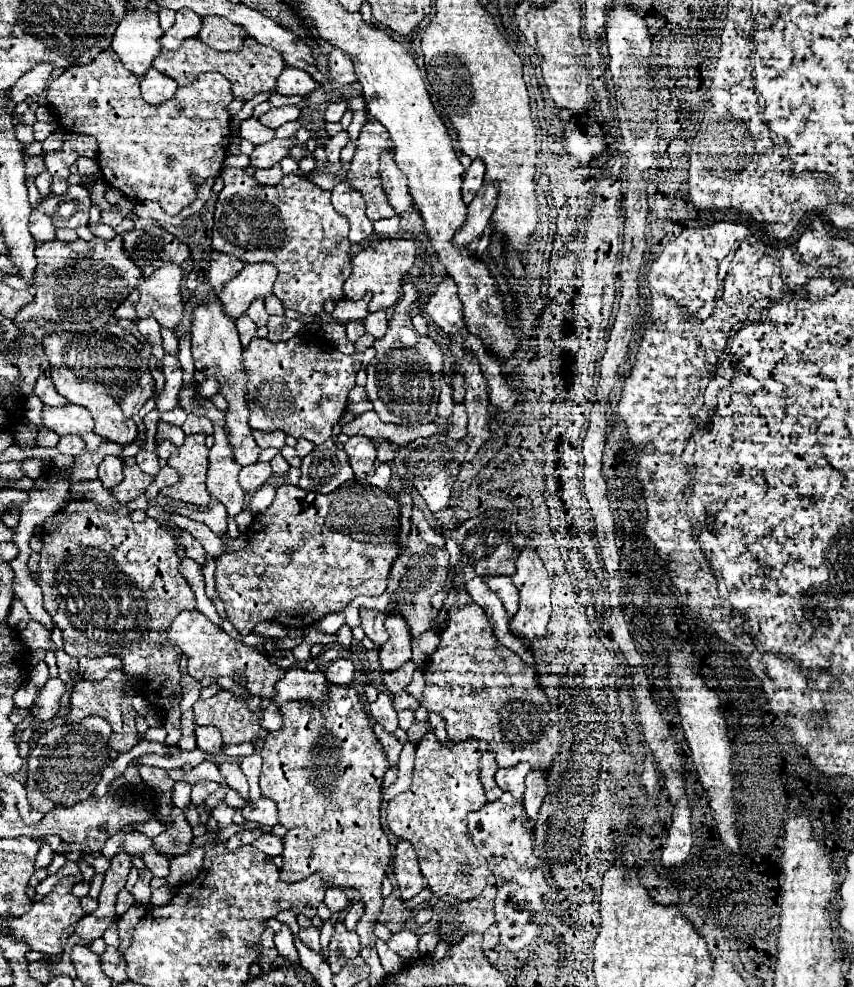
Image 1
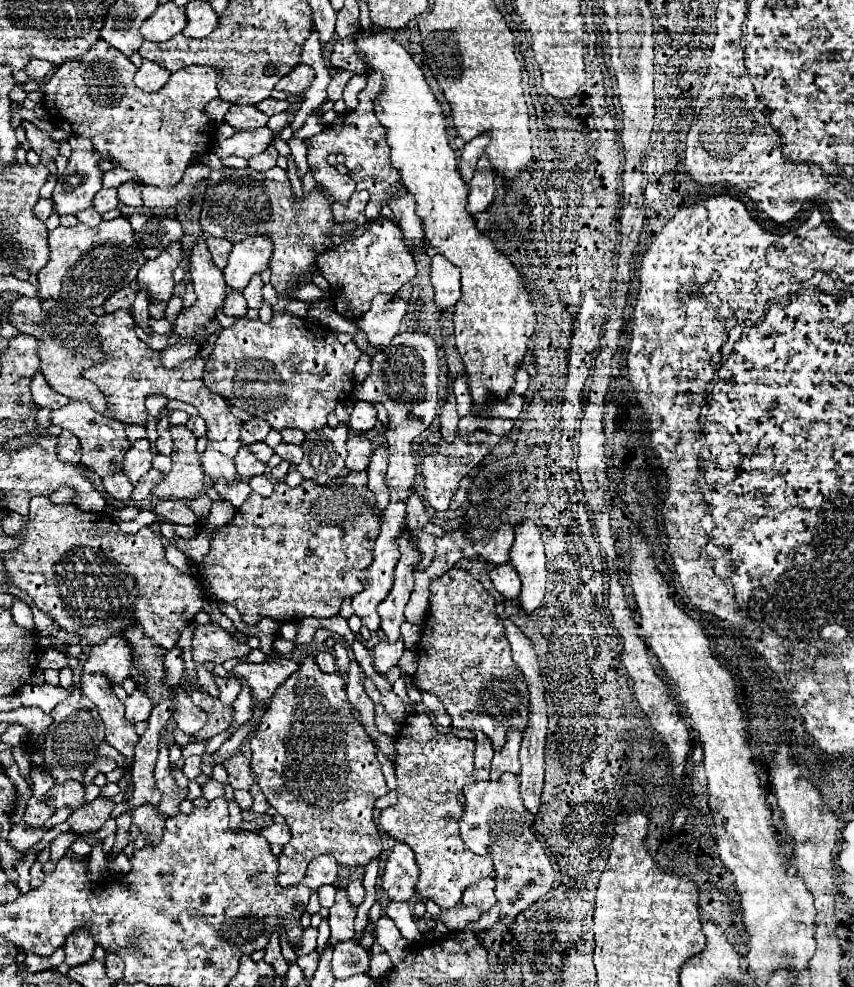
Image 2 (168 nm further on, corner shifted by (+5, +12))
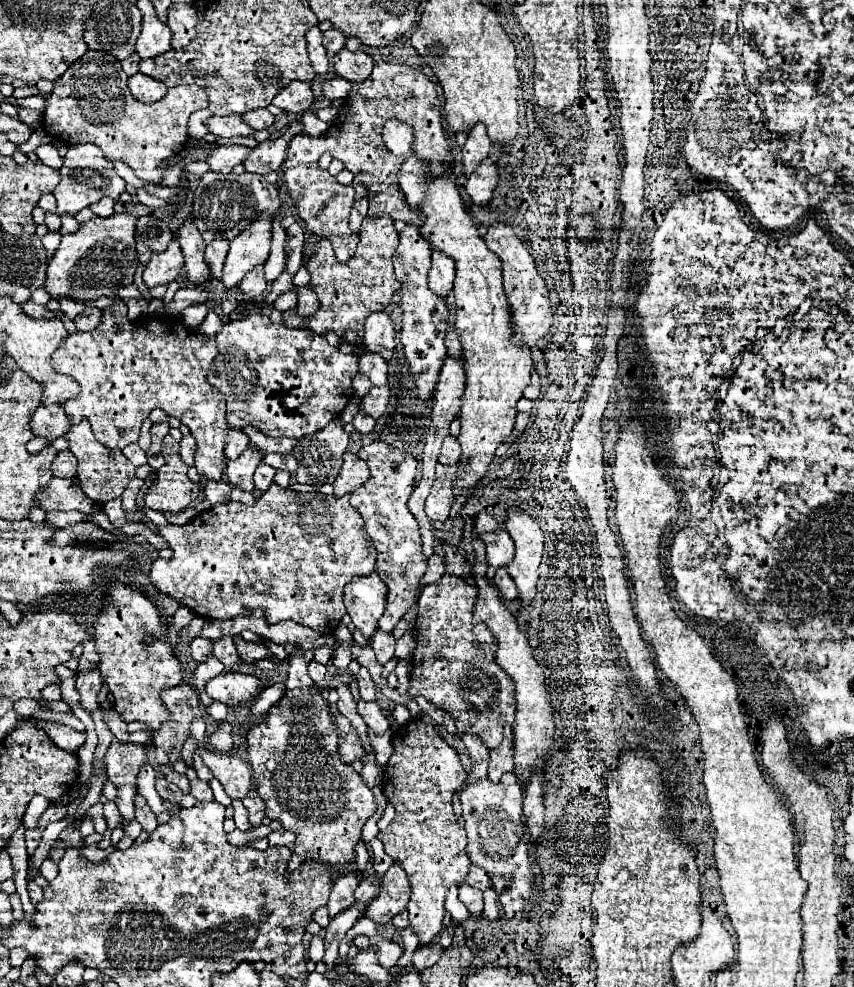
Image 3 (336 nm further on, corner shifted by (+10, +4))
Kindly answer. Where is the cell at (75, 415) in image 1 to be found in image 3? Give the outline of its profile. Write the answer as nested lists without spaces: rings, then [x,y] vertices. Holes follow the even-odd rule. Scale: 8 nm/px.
[[[82,419],[82,423],[70,425],[70,431],[64,435],[66,441],[70,443],[70,451],[76,455],[78,459],[78,481],[84,489],[84,493],[94,499],[96,503],[106,503],[108,499],[120,497],[122,491],[126,489],[126,485],[132,481],[136,467],[124,457],[124,453],[120,449],[112,451],[108,447],[104,447],[102,443],[98,443],[98,439],[94,439],[92,427],[90,423],[86,423],[86,419]]]

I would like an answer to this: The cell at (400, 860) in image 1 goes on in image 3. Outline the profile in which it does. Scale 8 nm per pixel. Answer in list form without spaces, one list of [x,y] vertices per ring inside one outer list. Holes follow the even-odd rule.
[[[392,863],[392,867],[382,877],[382,891],[376,899],[368,903],[366,917],[376,923],[388,923],[394,915],[406,909],[410,899],[408,877],[400,863]]]

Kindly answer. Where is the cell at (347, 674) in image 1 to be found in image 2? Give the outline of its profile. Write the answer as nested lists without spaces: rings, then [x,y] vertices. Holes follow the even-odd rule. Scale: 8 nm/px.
[[[319,651],[315,657],[317,665],[325,671],[325,673],[335,673],[337,665],[335,665],[335,657],[331,655],[331,651]]]

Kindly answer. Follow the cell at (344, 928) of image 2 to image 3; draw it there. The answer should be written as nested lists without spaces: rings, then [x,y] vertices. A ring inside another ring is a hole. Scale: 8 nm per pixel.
[[[346,873],[344,877],[336,879],[334,887],[332,887],[332,893],[330,893],[330,899],[328,899],[328,911],[330,911],[330,917],[336,917],[340,911],[348,909],[352,903],[354,903],[354,889],[358,885],[358,877],[356,873]]]

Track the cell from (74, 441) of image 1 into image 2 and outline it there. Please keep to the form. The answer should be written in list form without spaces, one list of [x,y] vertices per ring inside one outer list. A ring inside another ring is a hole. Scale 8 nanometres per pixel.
[[[63,431],[59,435],[57,455],[59,455],[59,459],[63,463],[79,463],[79,459],[81,459],[81,447],[79,447],[79,441],[69,431]]]

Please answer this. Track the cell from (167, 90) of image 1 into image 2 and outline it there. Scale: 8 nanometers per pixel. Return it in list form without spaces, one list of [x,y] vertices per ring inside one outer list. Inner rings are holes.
[[[143,61],[141,67],[135,73],[135,85],[139,89],[147,91],[147,93],[155,93],[155,91],[159,91],[167,83],[169,75],[171,73],[167,69],[163,69],[163,67],[159,67],[157,63]]]

